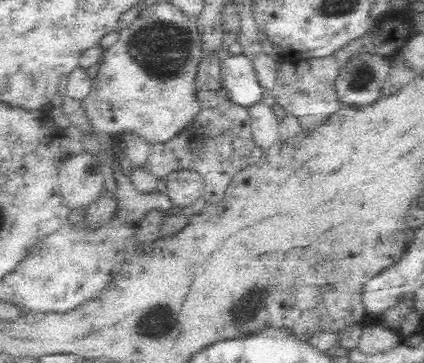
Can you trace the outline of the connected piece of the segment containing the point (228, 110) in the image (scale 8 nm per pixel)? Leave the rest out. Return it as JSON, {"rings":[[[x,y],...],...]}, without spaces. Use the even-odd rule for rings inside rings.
{"rings":[[[219,49],[204,51],[196,83],[201,98],[201,115],[197,115],[196,122],[190,127],[191,131],[175,136],[175,139],[168,143],[152,144],[151,156],[141,165],[141,169],[155,175],[158,179],[166,178],[174,170],[192,170],[199,173],[204,180],[204,193],[201,199],[205,200],[206,204],[218,203],[224,197],[225,189],[231,182],[232,176],[243,167],[249,167],[262,154],[261,147],[254,143],[253,135],[250,134],[250,111],[246,107],[233,103],[222,86],[220,76],[222,60]]]}

